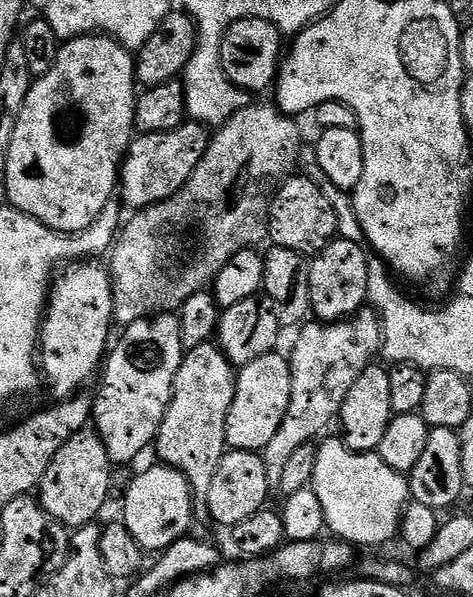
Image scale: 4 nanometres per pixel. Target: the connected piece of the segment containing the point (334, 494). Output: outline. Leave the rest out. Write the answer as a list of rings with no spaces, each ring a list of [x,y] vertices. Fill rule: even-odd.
[[[325,437],[319,443],[314,464],[314,476],[310,489],[316,493],[322,504],[324,525],[333,530],[335,537],[342,542],[350,542],[353,547],[380,546],[383,542],[395,539],[400,533],[400,520],[404,517],[404,507],[410,501],[408,478],[400,474],[390,464],[380,459],[379,453],[359,454],[348,449],[339,437]]]

